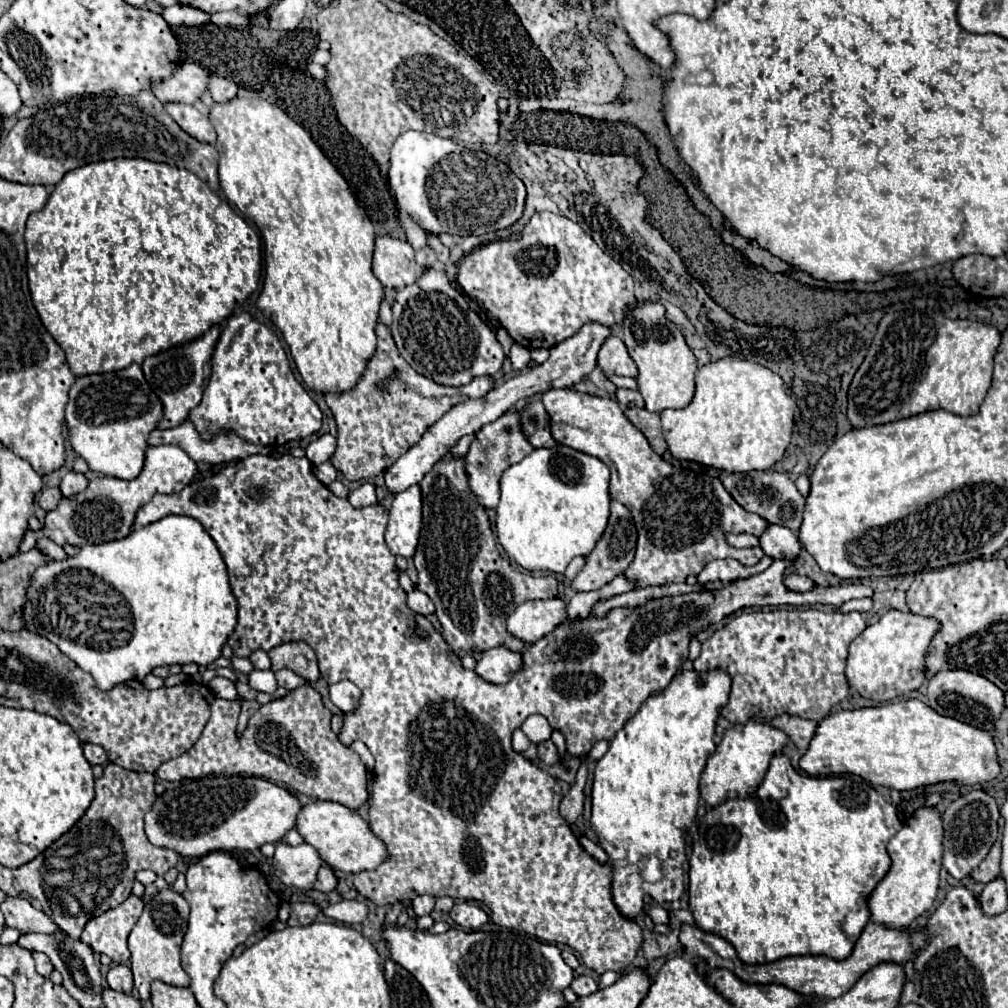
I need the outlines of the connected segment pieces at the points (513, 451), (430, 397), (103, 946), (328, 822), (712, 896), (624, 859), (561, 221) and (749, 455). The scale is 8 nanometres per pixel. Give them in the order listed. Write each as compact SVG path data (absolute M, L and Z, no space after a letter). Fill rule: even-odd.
M505 413L497 421L479 429L479 433L475 435L475 441L471 443L465 455L465 471L469 477L471 491L475 493L477 501L483 507L497 507L501 473L513 463L519 463L525 455L529 455L529 451L533 451L533 447L525 443L525 437L521 435L521 427L517 427L517 413Z
M377 323L375 333L377 351L369 359L355 387L325 395L325 403L337 421L337 449L329 461L351 483L369 481L384 473L409 447L419 443L425 431L447 411L471 397L487 395L493 385L491 377L485 377L473 379L473 383L465 387L441 387L409 367L399 355L387 325Z
M129 897L125 903L121 903L121 907L89 919L83 929L81 941L91 945L95 953L105 953L111 957L111 961L125 963L129 961L127 937L141 917L141 911L143 901L137 897Z
M333 801L305 803L297 815L297 831L301 833L305 843L315 847L321 859L335 871L359 873L365 869L373 869L387 859L385 845L371 833L369 825L359 817L357 811L351 811L341 803Z
M775 755L757 791L753 791L745 799L727 799L721 805L711 807L699 823L699 841L693 845L688 871L689 911L695 917L695 925L701 927L703 931L709 931L727 939L737 949L737 955L743 963L771 963L771 961L791 957L791 955L827 955L837 961L849 957L855 941L859 939L863 927L869 921L867 897L873 891L873 887L879 883L879 879L889 871L891 859L885 847L889 839L903 827L901 821L895 807L889 801L885 801L885 797L877 793L871 783L865 783L863 779L857 779L857 777L855 781L847 777L811 777L807 773L797 771L791 765L791 759L787 755Z
M695 669L679 671L667 689L657 695L653 693L621 731L617 731L607 753L597 761L591 825L599 837L599 845L611 857L612 898L626 917L635 918L643 912L645 895L651 895L659 903L671 903L683 895L685 831L697 815L699 777L715 751L715 725L721 709L729 701L729 691L731 675L723 669L703 673ZM671 851L677 851L675 861L669 857ZM647 853L663 861L665 875L657 883L647 883L639 875L637 861ZM629 885L633 899L621 899Z
M549 211L535 213L519 239L489 241L467 253L459 263L457 283L469 297L481 301L485 309L497 317L501 327L507 329L515 343L527 349L551 349L575 335L579 327L587 321L593 321L593 317L611 317L611 327L621 325L627 307L637 303L631 275L623 271L613 257L605 255L577 223Z
M723 357L719 361L707 363L697 371L697 389L693 401L683 409L665 409L661 413L661 423L665 421L665 441L675 459L695 461L701 465L709 465L715 469L723 469L729 473L745 473L745 471L767 471L785 455L791 435L793 435L793 415L797 407L797 399L791 387L771 369L761 363Z

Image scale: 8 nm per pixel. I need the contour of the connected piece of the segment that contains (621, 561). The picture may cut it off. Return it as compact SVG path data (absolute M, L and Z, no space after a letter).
M613 499L611 501L609 525L607 525L603 537L599 539L597 547L587 555L585 567L571 581L571 589L573 591L597 591L597 589L601 589L603 585L607 585L609 581L613 581L615 577L619 577L627 571L627 567L635 559L635 549L637 549L637 531L635 531L635 525L633 525L633 517L623 503Z

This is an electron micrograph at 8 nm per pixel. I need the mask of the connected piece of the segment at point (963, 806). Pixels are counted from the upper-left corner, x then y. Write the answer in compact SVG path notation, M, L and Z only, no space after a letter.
M971 791L957 801L953 801L945 813L941 815L943 821L943 867L953 875L955 879L965 879L969 873L985 859L991 845L997 839L997 819L999 819L999 807L991 795L985 791Z

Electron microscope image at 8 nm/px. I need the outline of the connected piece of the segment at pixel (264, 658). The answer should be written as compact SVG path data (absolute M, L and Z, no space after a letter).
M253 651L251 655L249 655L249 661L253 663L253 667L255 669L271 669L271 661L269 661L269 655L265 653L265 651Z

